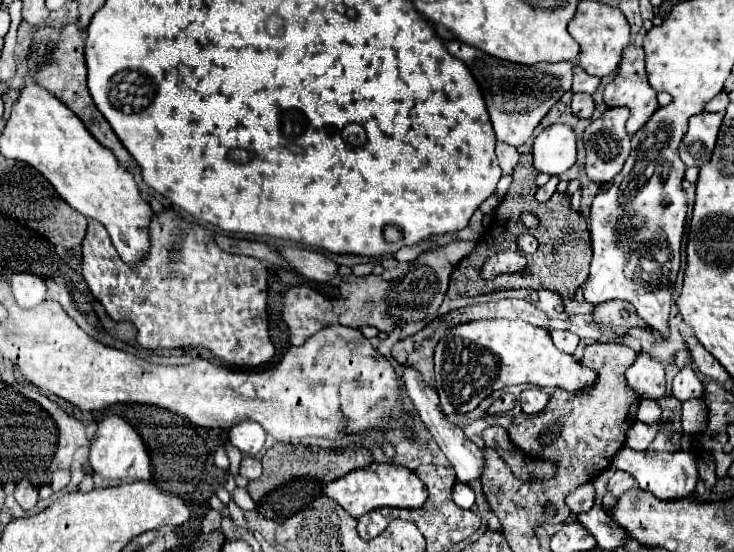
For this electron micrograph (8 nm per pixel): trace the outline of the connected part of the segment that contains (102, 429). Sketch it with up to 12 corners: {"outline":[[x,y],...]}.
{"outline":[[108,416],[90,442],[90,468],[110,480],[148,480],[134,428]]}

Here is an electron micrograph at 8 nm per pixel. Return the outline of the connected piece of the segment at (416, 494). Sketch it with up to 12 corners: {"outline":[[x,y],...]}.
{"outline":[[370,464],[328,482],[350,516],[418,508],[428,492],[404,466]]}

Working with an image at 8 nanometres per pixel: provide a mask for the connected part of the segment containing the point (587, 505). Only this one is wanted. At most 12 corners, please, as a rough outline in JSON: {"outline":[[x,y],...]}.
{"outline":[[593,482],[578,486],[565,503],[574,514],[592,510]]}

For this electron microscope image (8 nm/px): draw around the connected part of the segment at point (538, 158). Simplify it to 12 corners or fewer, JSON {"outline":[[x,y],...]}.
{"outline":[[552,124],[534,140],[536,170],[560,176],[576,162],[576,132]]}

